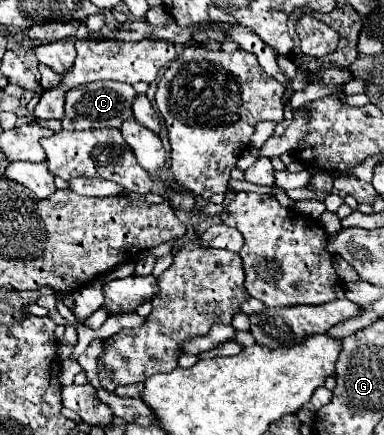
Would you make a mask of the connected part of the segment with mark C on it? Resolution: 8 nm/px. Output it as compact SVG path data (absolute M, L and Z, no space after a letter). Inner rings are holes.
M95 81L87 85L79 85L71 91L67 91L65 99L65 117L63 117L63 129L105 129L105 127L117 127L123 125L123 121L131 119L131 101L135 101L137 91L119 81Z

